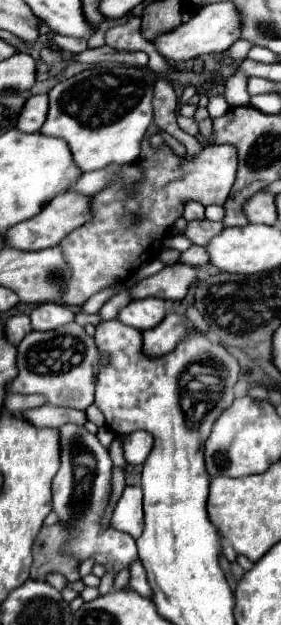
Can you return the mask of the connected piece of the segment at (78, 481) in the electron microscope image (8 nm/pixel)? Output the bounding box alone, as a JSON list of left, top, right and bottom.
[53,424,137,570]

